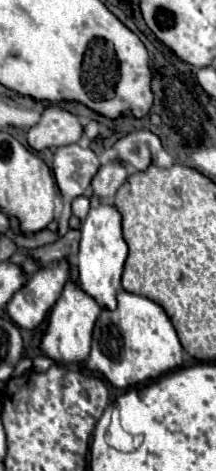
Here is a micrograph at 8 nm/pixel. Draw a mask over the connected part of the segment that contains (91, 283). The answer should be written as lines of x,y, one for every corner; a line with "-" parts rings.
105,201
93,203
87,219
81,223
81,243
77,253
79,269
79,289
91,295
101,307
115,309
115,295
121,291
121,273
127,259
127,243
121,233
121,215
119,211

